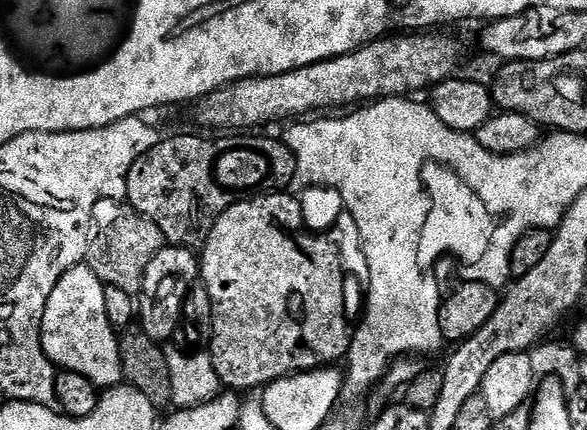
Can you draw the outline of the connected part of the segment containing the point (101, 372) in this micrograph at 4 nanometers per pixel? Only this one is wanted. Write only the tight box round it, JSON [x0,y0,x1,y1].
[42,265,123,389]

